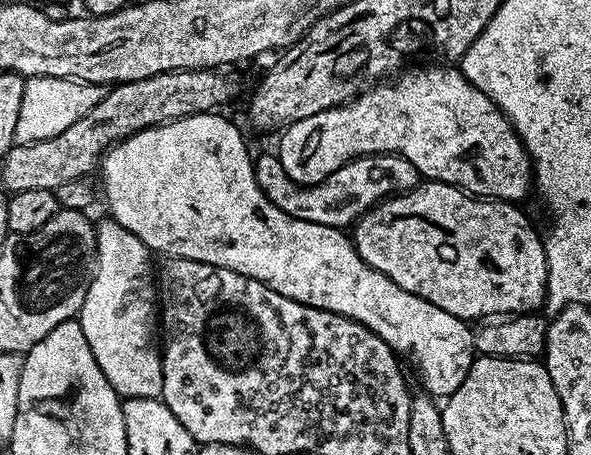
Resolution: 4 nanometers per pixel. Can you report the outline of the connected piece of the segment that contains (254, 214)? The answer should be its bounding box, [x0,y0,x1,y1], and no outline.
[101,114,477,398]

